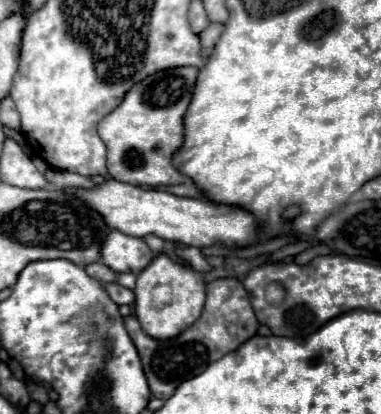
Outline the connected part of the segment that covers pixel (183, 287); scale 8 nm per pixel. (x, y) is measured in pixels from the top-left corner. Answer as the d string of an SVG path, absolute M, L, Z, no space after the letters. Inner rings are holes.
M156 256L138 274L134 294L136 294L134 314L136 314L144 334L148 334L150 338L156 338L156 340L170 340L170 338L176 338L178 334L182 334L188 326L192 326L198 320L198 316L202 314L202 308L204 308L204 300L206 300L202 276L196 270L192 270L190 266L180 266L180 264L172 262L168 256ZM162 284L170 286L172 296L170 296L170 300L166 304L156 306L152 290L156 286L162 286Z

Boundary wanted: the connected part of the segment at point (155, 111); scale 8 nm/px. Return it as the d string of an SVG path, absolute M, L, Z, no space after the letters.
M178 66L156 72L134 84L124 100L98 124L98 134L106 144L108 174L120 182L140 188L160 188L172 194L202 198L190 178L172 166L172 154L182 144L182 116L192 100L198 68Z

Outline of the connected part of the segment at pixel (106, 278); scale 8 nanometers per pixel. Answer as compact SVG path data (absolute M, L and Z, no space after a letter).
M92 262L92 264L84 266L84 270L86 270L92 278L96 278L98 282L102 282L102 284L116 280L116 272L110 270L110 268L108 268L106 264L102 264L102 262Z

